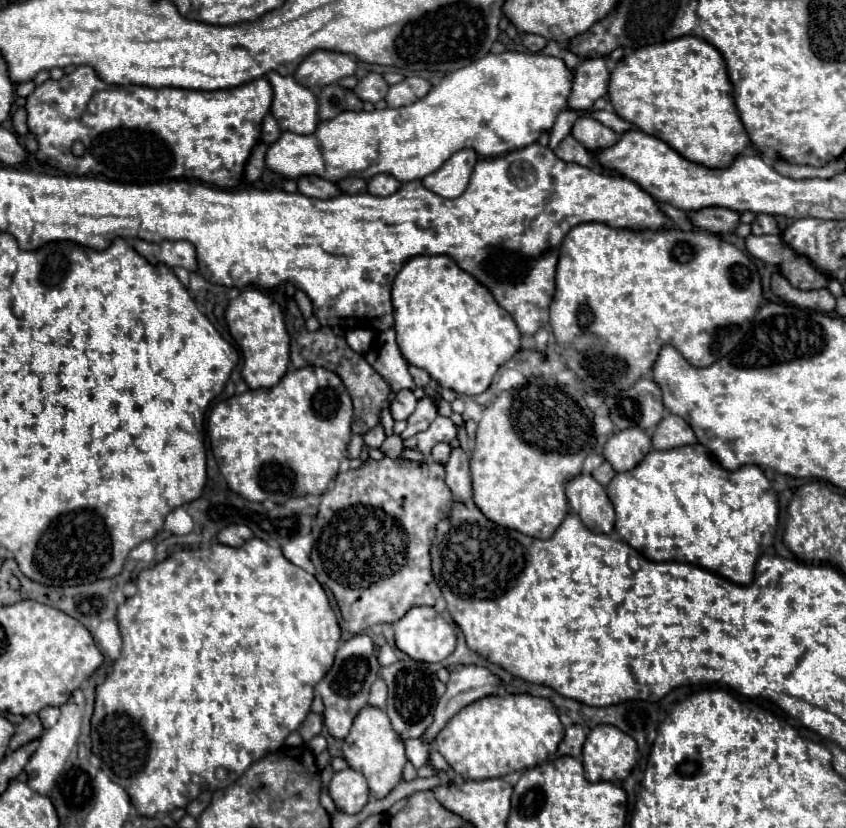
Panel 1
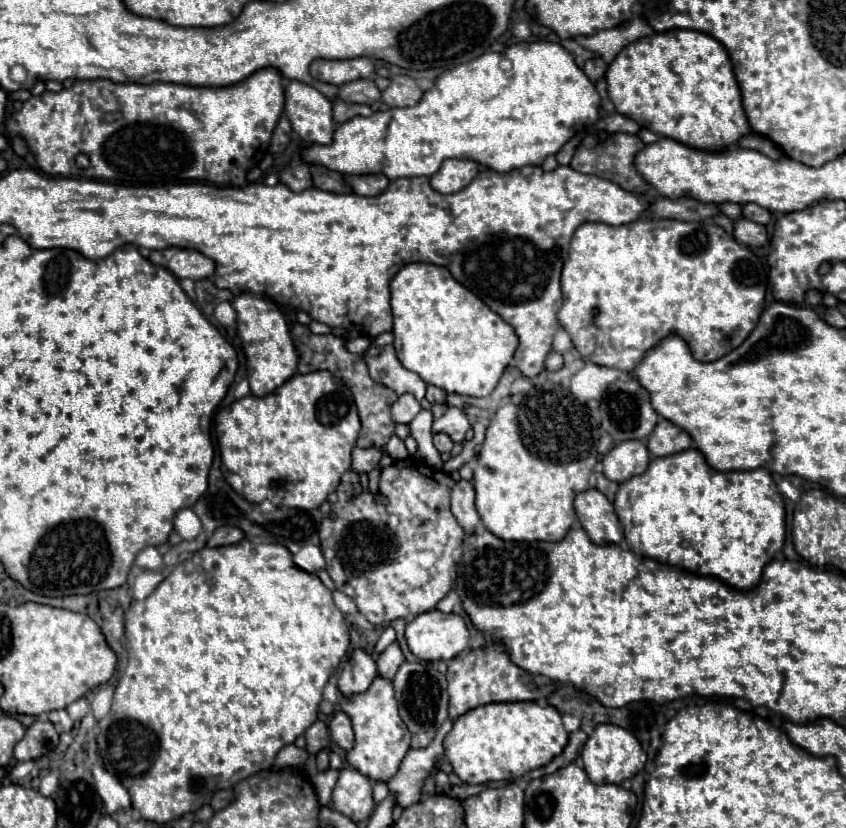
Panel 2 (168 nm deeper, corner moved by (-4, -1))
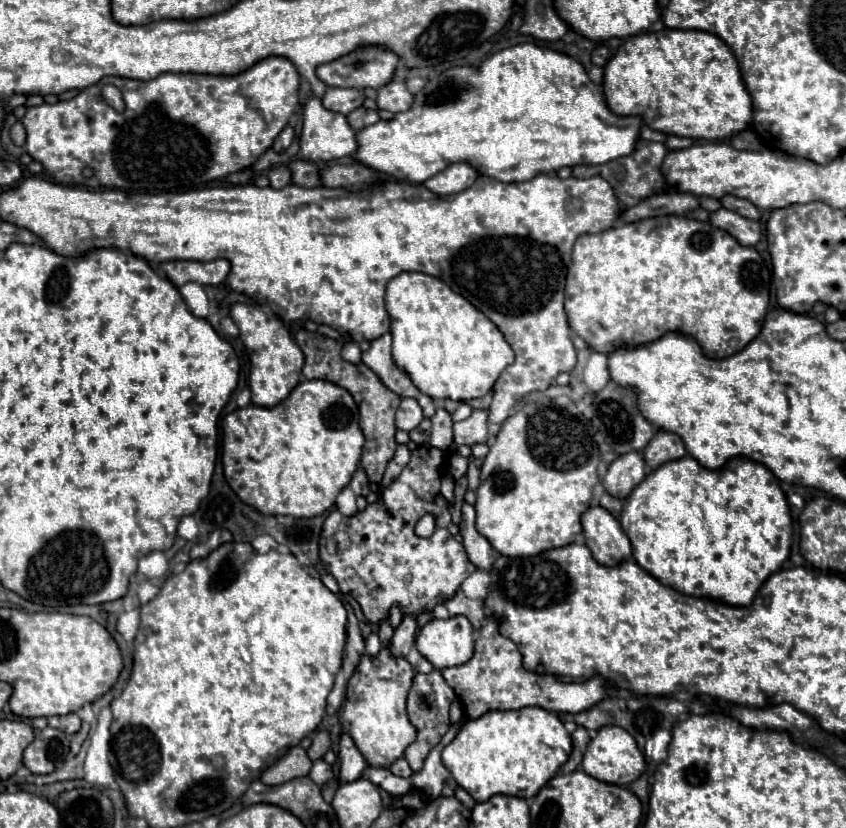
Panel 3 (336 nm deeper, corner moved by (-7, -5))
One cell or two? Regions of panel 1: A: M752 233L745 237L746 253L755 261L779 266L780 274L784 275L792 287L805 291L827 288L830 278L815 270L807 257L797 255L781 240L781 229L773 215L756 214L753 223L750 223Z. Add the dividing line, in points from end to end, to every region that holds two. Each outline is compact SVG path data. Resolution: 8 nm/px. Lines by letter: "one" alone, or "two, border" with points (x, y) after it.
A: two, border (752, 232), (755, 234), (779, 234)

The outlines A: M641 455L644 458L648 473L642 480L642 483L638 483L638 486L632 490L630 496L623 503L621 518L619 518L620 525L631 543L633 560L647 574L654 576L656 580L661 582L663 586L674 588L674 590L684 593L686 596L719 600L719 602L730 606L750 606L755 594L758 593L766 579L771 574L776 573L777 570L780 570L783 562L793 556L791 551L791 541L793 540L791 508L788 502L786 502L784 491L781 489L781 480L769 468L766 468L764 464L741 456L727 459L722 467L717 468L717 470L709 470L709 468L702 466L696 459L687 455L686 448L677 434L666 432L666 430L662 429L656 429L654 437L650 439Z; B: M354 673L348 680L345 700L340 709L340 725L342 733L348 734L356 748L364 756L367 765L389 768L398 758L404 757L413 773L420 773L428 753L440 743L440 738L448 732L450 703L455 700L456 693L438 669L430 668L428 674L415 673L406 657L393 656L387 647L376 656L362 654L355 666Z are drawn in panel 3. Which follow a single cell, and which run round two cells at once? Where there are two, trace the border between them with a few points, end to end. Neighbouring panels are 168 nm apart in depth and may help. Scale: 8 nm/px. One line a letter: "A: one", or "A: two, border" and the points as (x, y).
A: two, border (686, 455), (684, 454), (678, 459), (666, 461), (656, 468), (648, 470)
B: two, border (415, 673), (406, 696), (406, 712), (416, 729), (416, 736), (403, 750), (403, 756)

